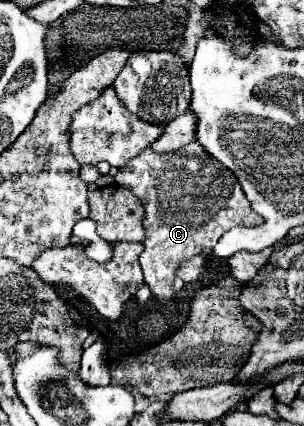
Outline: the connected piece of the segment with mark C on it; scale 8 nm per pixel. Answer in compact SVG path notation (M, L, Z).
M191 141L173 153L155 153L145 149L119 169L115 181L119 187L133 191L145 207L145 249L139 255L139 263L153 297L167 307L171 307L175 299L175 291L171 287L175 267L179 267L185 257L211 249L225 231L237 225L255 227L263 223L263 219L251 211L233 171L217 159L211 159L197 141Z

